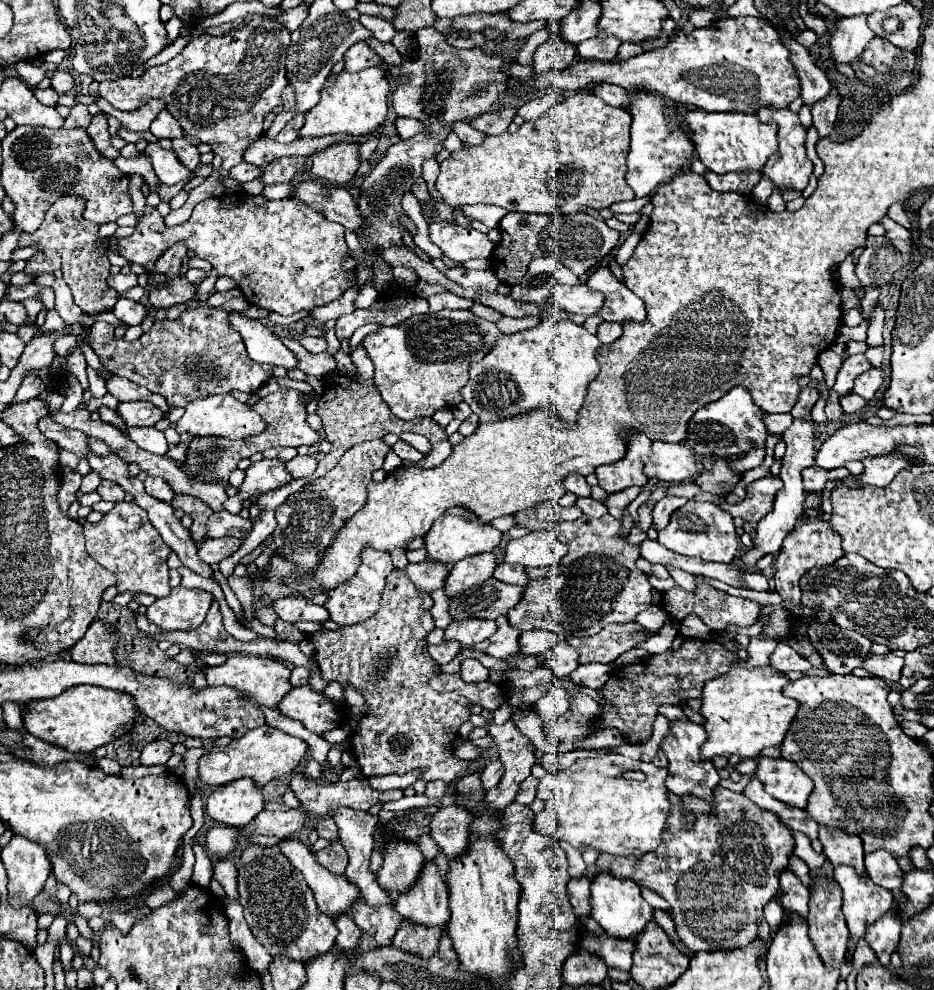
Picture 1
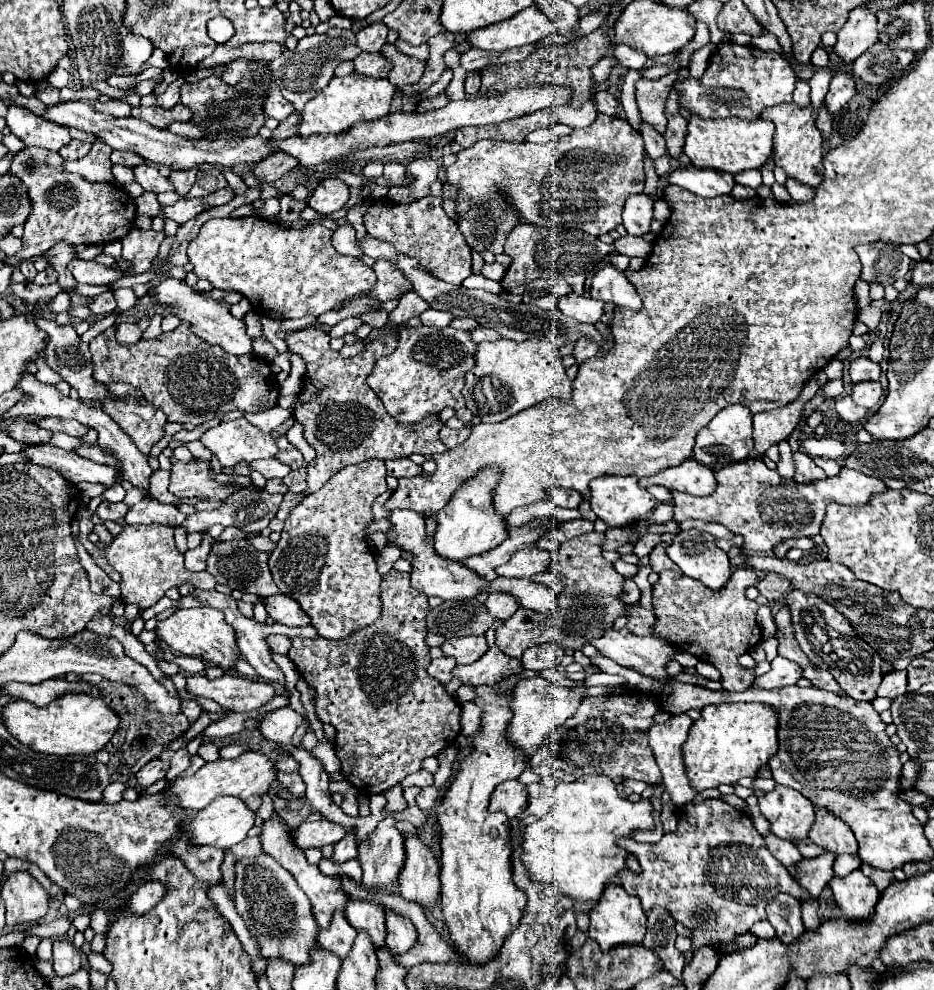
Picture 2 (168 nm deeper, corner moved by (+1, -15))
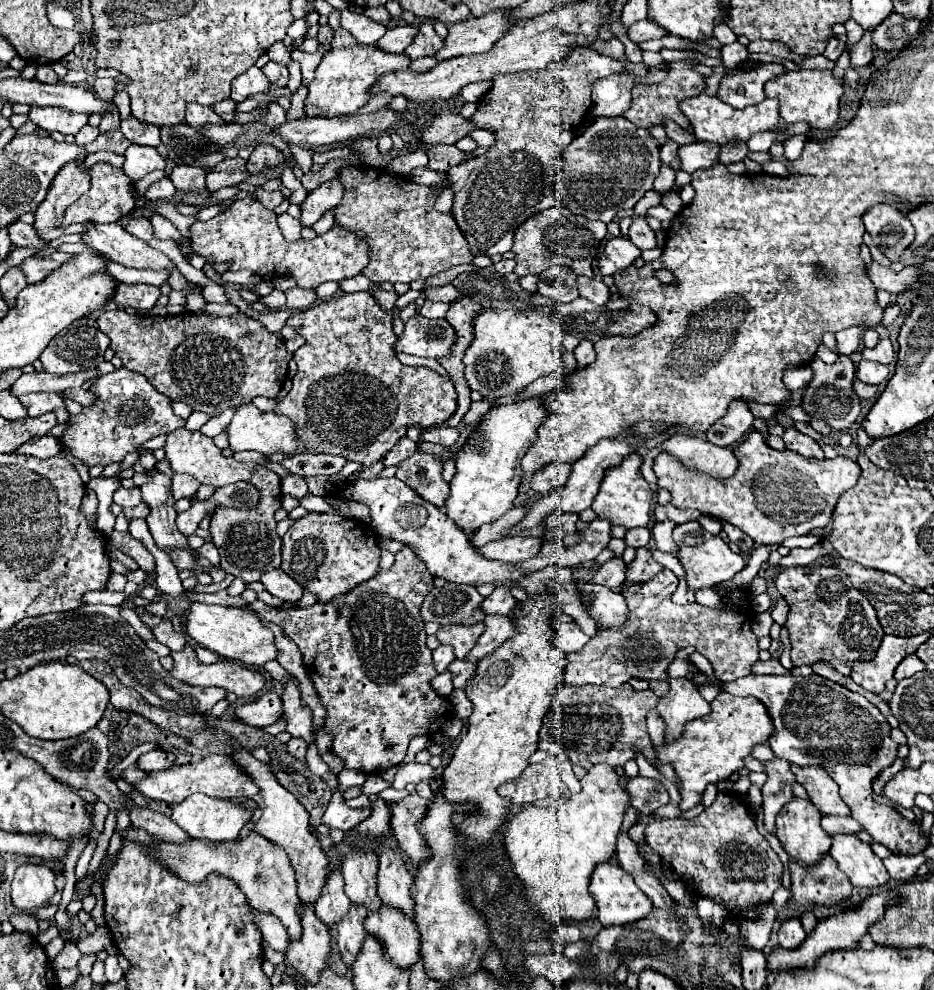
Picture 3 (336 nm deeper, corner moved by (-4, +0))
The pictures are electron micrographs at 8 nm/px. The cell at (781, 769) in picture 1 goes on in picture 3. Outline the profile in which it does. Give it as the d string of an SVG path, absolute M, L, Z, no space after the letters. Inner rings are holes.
M793 796L777 814L777 838L789 856L801 862L817 862L829 848L831 838L821 830L819 810L811 800Z

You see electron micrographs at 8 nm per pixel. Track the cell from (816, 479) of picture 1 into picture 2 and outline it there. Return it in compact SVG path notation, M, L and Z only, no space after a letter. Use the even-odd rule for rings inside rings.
M794 451L792 453L794 465L796 465L796 473L794 479L800 483L808 483L812 479L826 479L826 473L814 463L814 459L802 451Z

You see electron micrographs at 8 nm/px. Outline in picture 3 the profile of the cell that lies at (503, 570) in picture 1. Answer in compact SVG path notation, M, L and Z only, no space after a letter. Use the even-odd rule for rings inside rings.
M503 586L503 588L495 588L495 590L483 600L483 610L485 610L487 614L507 614L515 604L517 604L517 600L515 600L513 594L509 592L509 588Z

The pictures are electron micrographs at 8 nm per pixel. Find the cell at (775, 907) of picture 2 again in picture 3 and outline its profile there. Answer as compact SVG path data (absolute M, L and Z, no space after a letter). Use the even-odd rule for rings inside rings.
M799 918L783 920L777 934L779 934L779 944L783 944L783 948L797 948L807 936L807 932L803 930Z

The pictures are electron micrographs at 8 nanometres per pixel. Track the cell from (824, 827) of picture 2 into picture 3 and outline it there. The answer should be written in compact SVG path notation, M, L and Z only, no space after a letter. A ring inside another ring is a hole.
M791 764L791 772L795 774L797 782L805 786L809 800L823 816L851 816L849 806L839 796L835 780L823 768Z

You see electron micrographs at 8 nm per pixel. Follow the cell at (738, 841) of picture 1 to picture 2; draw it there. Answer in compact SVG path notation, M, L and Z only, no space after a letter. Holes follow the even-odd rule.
M706 799L698 805L686 803L678 819L678 829L674 833L666 833L658 843L638 843L634 839L622 839L622 847L626 847L626 851L632 851L642 865L640 875L634 875L630 871L618 873L622 887L628 893L640 897L644 909L652 909L656 905L664 907L674 917L674 921L682 923L688 929L694 929L694 951L704 945L720 951L720 947L724 949L734 941L736 935L748 933L756 921L766 919L766 907L778 893L790 893L798 901L810 899L810 893L802 885L794 883L786 867L766 849L764 837L754 829L750 817L720 799Z

